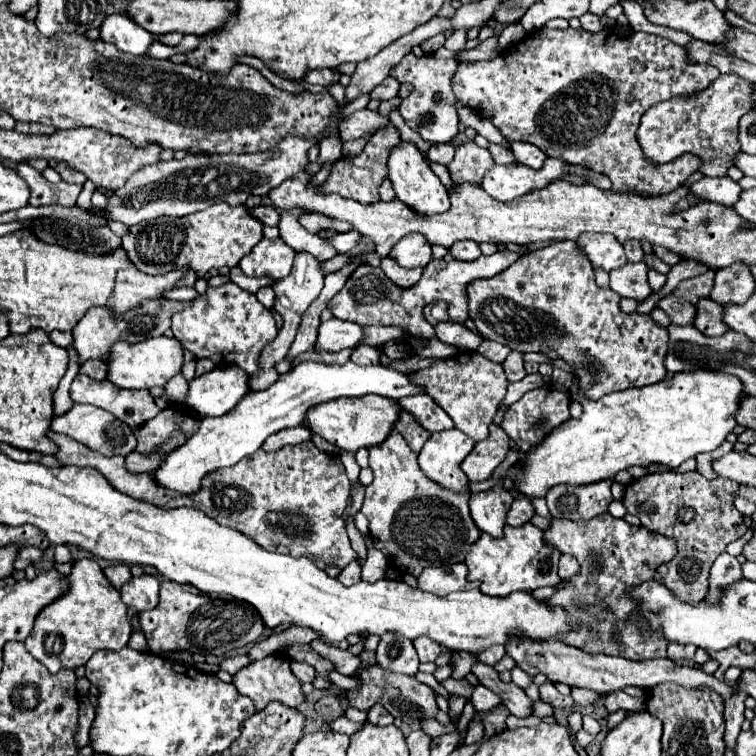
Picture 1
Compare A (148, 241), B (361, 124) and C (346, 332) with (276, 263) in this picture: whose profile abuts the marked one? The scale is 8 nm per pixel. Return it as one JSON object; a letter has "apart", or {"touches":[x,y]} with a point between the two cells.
{"A":{"touches":[250,251]},"B":"apart","C":"apart"}

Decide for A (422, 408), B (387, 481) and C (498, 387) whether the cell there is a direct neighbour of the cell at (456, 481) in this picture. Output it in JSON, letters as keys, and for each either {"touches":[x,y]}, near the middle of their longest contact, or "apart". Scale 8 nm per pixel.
{"A":{"touches":[443,430]},"B":{"touches":[436,482]},"C":{"touches":[465,434]}}

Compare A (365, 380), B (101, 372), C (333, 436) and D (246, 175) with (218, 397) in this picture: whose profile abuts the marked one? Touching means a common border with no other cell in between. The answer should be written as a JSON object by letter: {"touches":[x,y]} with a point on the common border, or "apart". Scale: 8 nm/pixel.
{"A":{"touches":[231,410]},"B":"apart","C":"apart","D":"apart"}

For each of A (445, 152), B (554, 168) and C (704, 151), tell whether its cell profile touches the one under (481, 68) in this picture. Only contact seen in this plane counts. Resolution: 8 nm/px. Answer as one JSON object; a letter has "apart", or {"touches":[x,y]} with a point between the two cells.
{"A":"apart","B":{"touches":[559,159]},"C":{"touches":[685,152]}}

